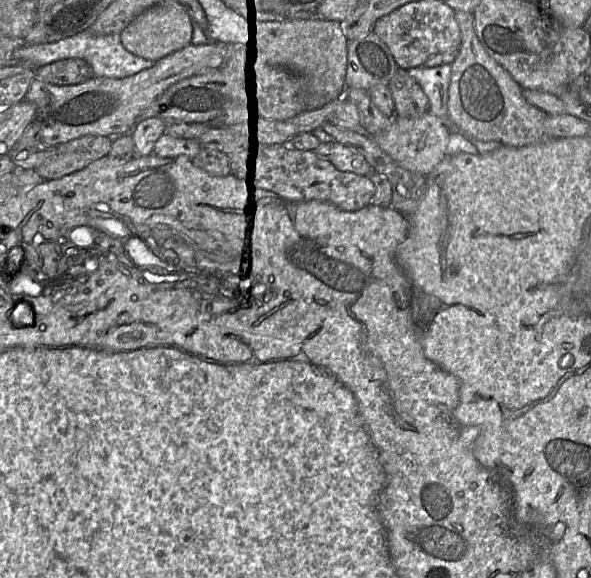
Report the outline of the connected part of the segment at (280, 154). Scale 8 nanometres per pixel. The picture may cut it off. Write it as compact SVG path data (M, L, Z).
M293 142L267 149L253 156L244 179L250 185L265 187L288 201L323 201L343 211L357 211L371 204L376 187L371 176L338 170L315 150L293 147Z

